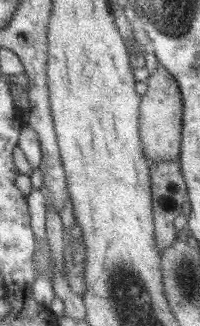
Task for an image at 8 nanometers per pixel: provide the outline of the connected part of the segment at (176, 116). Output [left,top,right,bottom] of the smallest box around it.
[139,64,183,163]

